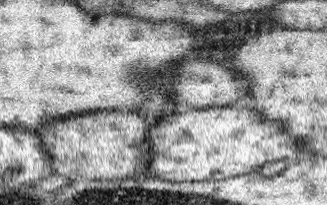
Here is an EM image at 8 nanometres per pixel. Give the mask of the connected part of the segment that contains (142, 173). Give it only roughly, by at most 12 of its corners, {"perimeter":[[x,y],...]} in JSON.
{"perimeter":[[98,111],[38,131],[68,179],[157,179],[149,125]]}

